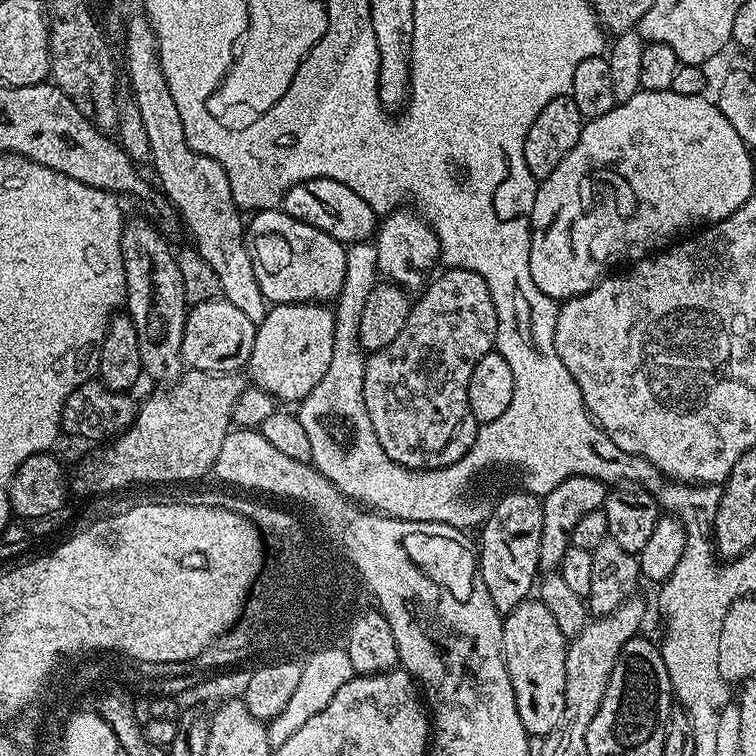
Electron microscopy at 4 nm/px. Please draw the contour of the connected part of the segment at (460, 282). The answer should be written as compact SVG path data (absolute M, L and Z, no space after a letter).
M448 268L431 284L432 281L419 293L420 301L412 304L412 312L398 338L364 361L364 401L374 434L378 434L382 450L386 450L394 463L413 470L445 468L470 450L478 427L470 410L470 374L474 374L474 366L478 366L480 359L495 349L498 330L494 298L490 298L490 286L486 286L482 274L465 268Z

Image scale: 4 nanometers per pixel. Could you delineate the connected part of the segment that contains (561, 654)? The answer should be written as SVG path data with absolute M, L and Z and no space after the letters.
M538 598L523 600L514 611L504 616L502 630L502 646L506 670L510 674L510 686L514 686L514 702L518 706L518 718L522 718L522 726L529 737L543 738L558 726L562 718L562 710L566 706L566 654L569 641L558 630L558 622L554 622L554 614L546 610L546 606Z

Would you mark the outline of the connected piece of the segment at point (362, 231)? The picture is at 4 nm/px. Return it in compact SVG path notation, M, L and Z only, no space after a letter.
M310 178L306 182L298 182L290 190L286 190L282 201L282 209L296 219L325 231L330 237L339 240L345 246L371 241L378 231L378 214L366 202L366 198L358 198L350 186L342 182L334 182L334 178Z

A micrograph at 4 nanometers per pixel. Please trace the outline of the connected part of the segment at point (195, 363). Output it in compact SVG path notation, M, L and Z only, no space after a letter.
M217 298L193 305L185 315L181 359L188 368L207 372L239 371L248 363L257 325L228 300Z

